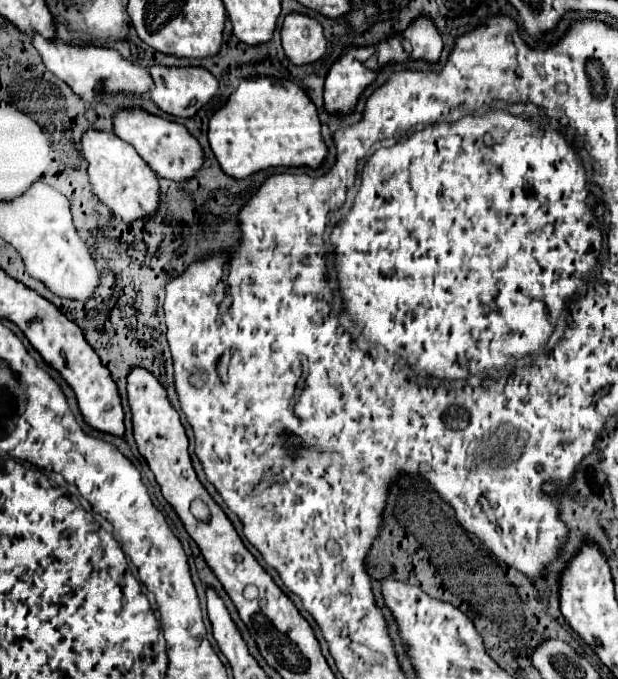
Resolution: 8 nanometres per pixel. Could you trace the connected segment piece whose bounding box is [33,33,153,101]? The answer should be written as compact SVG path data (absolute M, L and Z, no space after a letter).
M37 33L33 35L33 47L39 51L47 69L53 75L57 75L61 81L65 81L85 101L93 99L93 91L131 91L131 93L143 95L143 93L149 93L151 83L153 83L151 75L145 67L125 59L119 51L113 51L107 47L65 43L59 37L45 39Z

